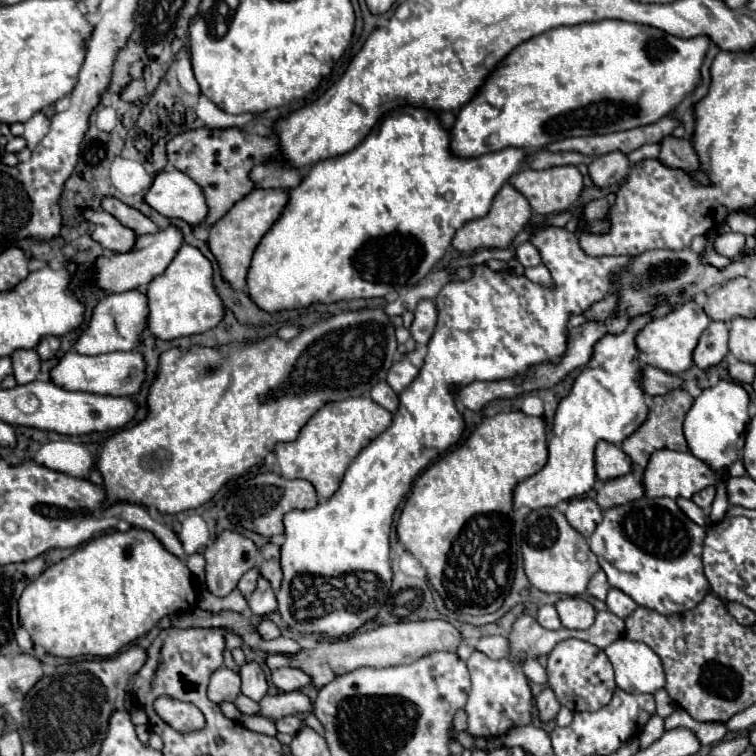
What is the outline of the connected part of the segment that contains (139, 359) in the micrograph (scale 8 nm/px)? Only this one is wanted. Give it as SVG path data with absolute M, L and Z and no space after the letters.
M141 350L109 352L109 354L97 354L97 356L69 352L51 370L51 380L57 382L57 386L65 386L67 390L85 390L93 394L113 394L113 396L133 396L141 390L145 382L145 358Z

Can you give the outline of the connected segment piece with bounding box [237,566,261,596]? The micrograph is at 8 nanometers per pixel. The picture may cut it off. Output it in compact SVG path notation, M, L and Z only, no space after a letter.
M255 566L255 568L251 568L247 574L243 574L243 578L241 578L241 582L239 582L239 592L243 594L243 596L249 596L255 588L257 588L257 578L259 578L261 574L259 574L259 568Z

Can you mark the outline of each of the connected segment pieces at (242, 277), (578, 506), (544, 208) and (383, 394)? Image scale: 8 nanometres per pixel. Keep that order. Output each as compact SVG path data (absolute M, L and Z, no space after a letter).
M255 188L241 202L237 202L237 206L233 206L229 214L225 214L225 218L221 218L217 224L211 226L209 248L223 270L223 278L235 290L247 290L247 270L251 266L251 256L259 240L267 234L267 230L281 216L287 200L289 200L287 188L267 188L267 190Z
M573 498L569 500L567 512L565 512L569 524L581 532L585 538L593 534L597 524L601 522L601 508L591 498Z
M555 166L555 168L547 168L547 170L523 168L521 172L517 172L509 178L509 184L527 198L527 202L531 204L535 214L551 216L551 214L559 214L559 212L565 212L565 210L571 210L577 206L577 198L583 188L583 176L575 166Z
M385 380L377 382L377 386L371 388L371 400L375 400L379 406L383 406L389 412L397 410L397 394Z

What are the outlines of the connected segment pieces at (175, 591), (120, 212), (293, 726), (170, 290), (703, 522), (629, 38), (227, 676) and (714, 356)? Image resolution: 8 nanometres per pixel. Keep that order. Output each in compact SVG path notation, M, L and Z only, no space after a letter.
M129 528L127 532L111 532L111 534L103 534L99 538L93 538L89 540L85 546L77 548L71 556L63 558L61 562L49 566L39 578L35 578L31 584L27 584L27 588L23 590L21 598L19 598L19 622L29 634L31 634L31 640L33 644L41 646L45 652L53 654L53 656L65 656L65 658L73 658L73 656L101 656L101 658L107 658L107 656L115 656L123 646L127 646L129 642L145 636L153 626L157 626L157 622L167 616L167 614L177 614L177 612L191 612L193 608L197 606L197 594L195 594L195 588L191 584L191 570L187 568L187 564L177 558L175 554L171 554L169 550L165 550L165 546L149 532L149 530L143 530L143 528Z
M103 198L103 210L113 214L123 226L129 226L133 230L137 230L137 234L155 234L159 230L159 226L155 222L151 222L145 214L141 214L139 210L127 206L125 202L117 200L117 198Z
M285 716L285 718L273 720L273 722L275 722L275 726L277 726L279 732L287 732L287 734L291 734L291 736L303 726L303 722L301 722L297 716Z
M183 244L167 270L157 276L149 288L149 332L161 340L175 340L181 336L203 334L215 328L223 316L225 306L213 286L213 264L195 246Z
M677 498L677 506L695 522L695 524L699 524L699 526L707 526L709 522L707 522L707 516L705 516L705 512L693 502L693 500L687 500L687 498Z
M599 20L593 24L581 24L581 26L559 26L557 30L549 30L545 34L539 34L537 38L531 38L529 42L523 42L521 46L517 46L517 50L513 50L513 54L509 54L509 58L505 58L505 62L501 62L501 66L497 66L497 74L493 74L493 78L489 78L489 82L485 82L485 86L481 88L481 94L477 94L477 98L473 98L473 102L467 102L459 116L457 122L451 130L451 150L461 156L461 158L471 158L471 156L481 156L481 154L489 154L489 152L497 152L509 146L515 148L543 148L555 140L561 138L569 138L569 136L593 136L593 134L611 134L617 130L631 130L633 126L647 126L657 122L663 116L669 116L675 112L675 108L679 106L679 102L685 100L687 94L691 94L701 80L701 64L705 60L705 54L709 50L709 36L695 36L695 38L677 38L671 36L659 28L651 28L651 26L643 26L643 24L631 24L631 22L623 22L623 20Z
M219 668L213 672L209 682L209 698L217 704L233 702L241 692L241 678L229 668Z
M711 322L709 328L701 334L697 350L693 354L697 368L709 368L719 364L727 356L727 336L729 328L725 322Z

